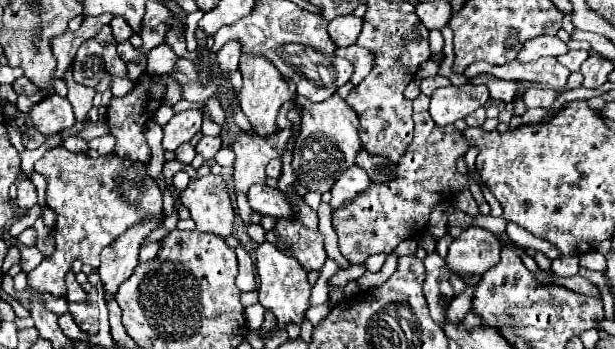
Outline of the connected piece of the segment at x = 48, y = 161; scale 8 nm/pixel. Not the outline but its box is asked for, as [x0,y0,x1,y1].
[28,146,162,296]

